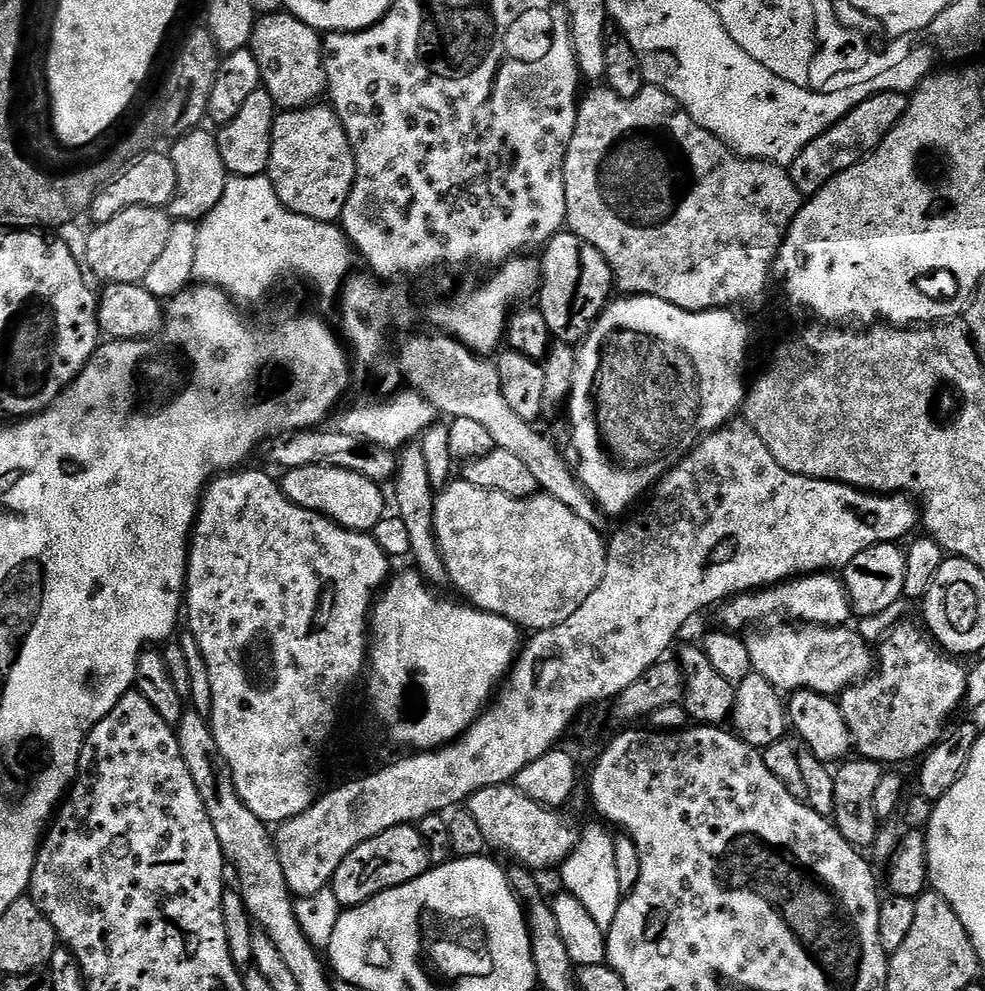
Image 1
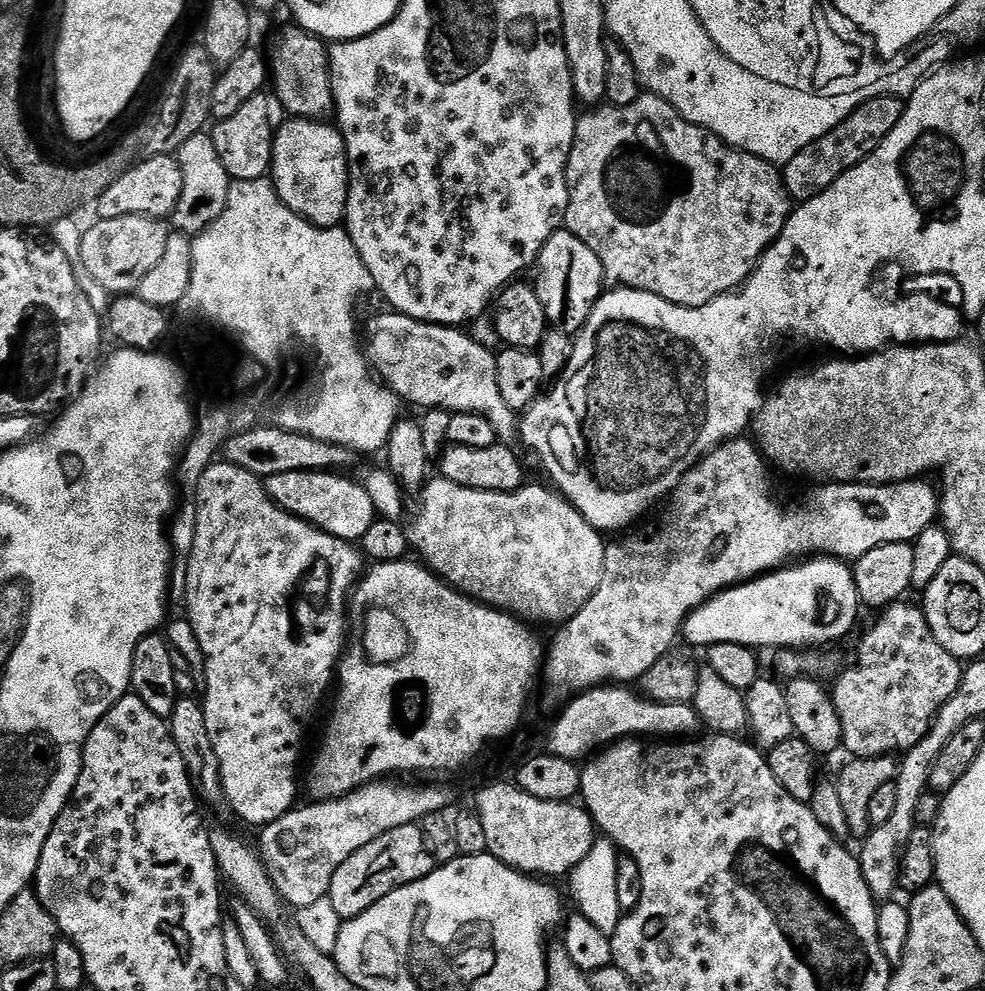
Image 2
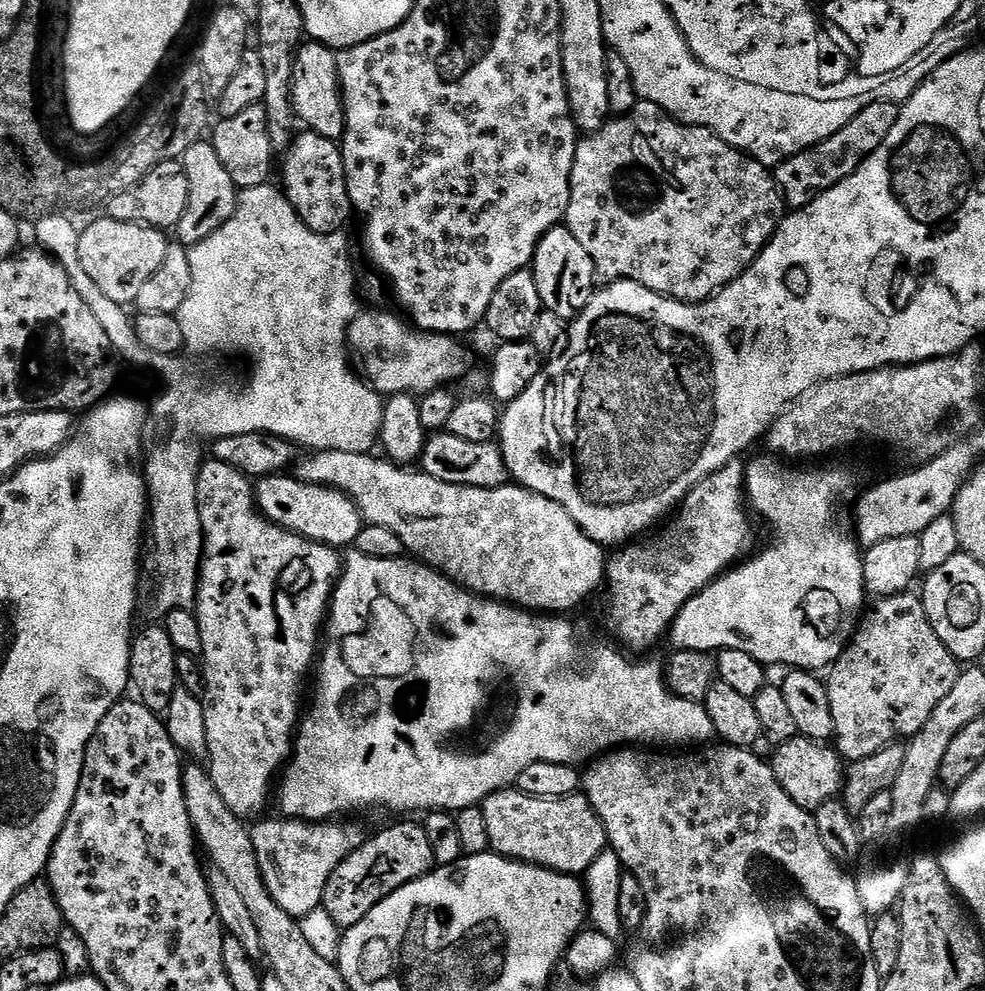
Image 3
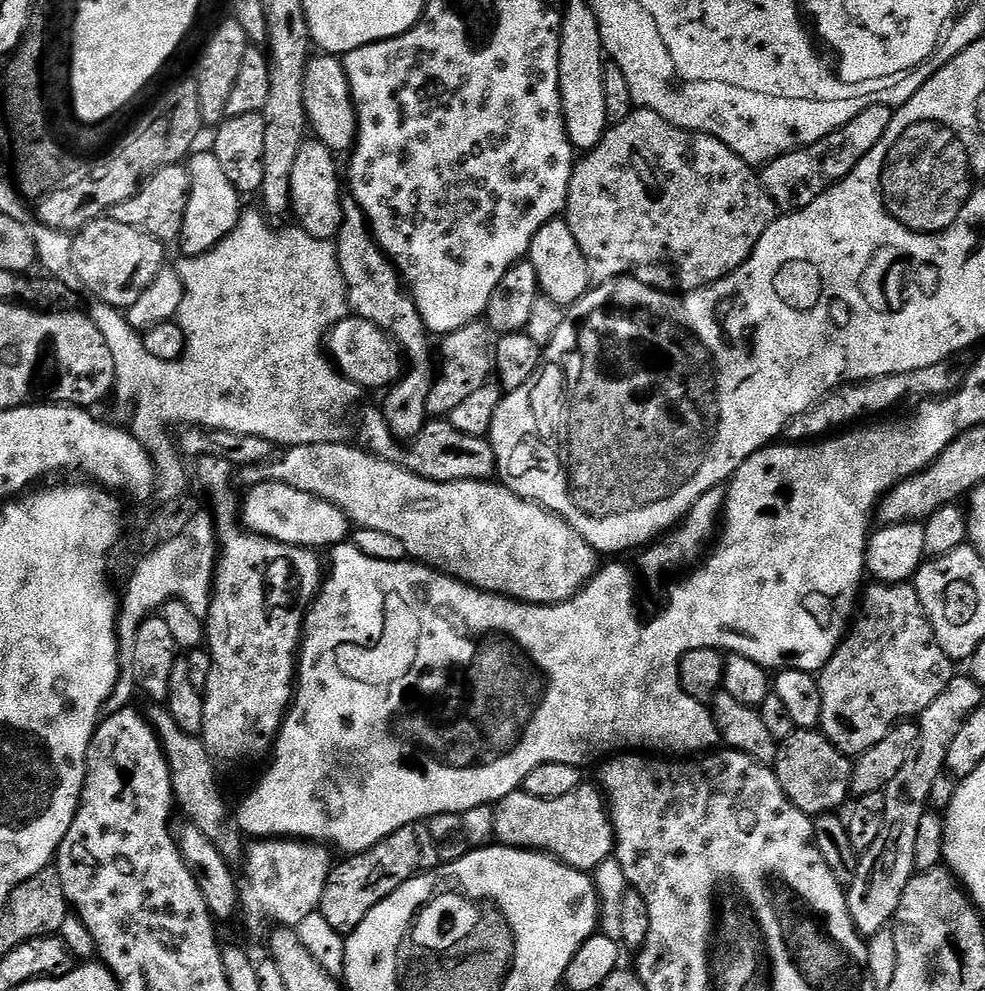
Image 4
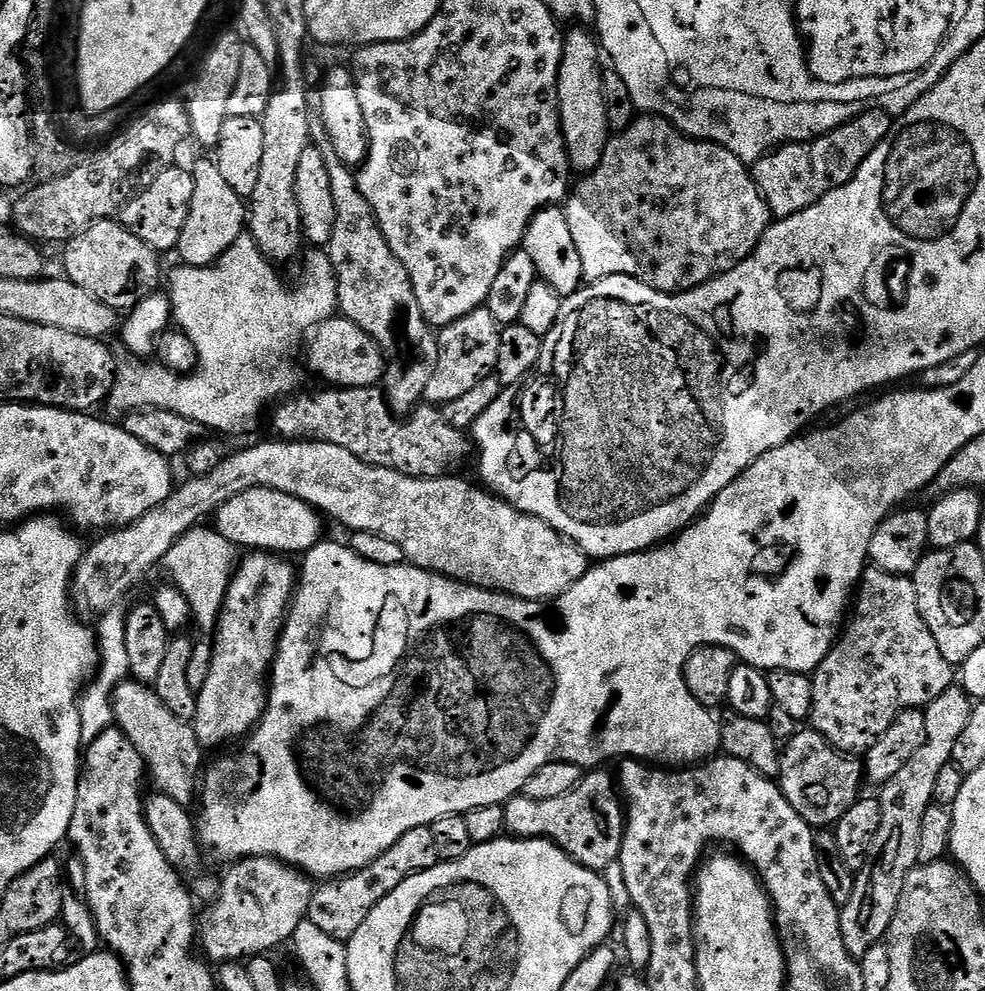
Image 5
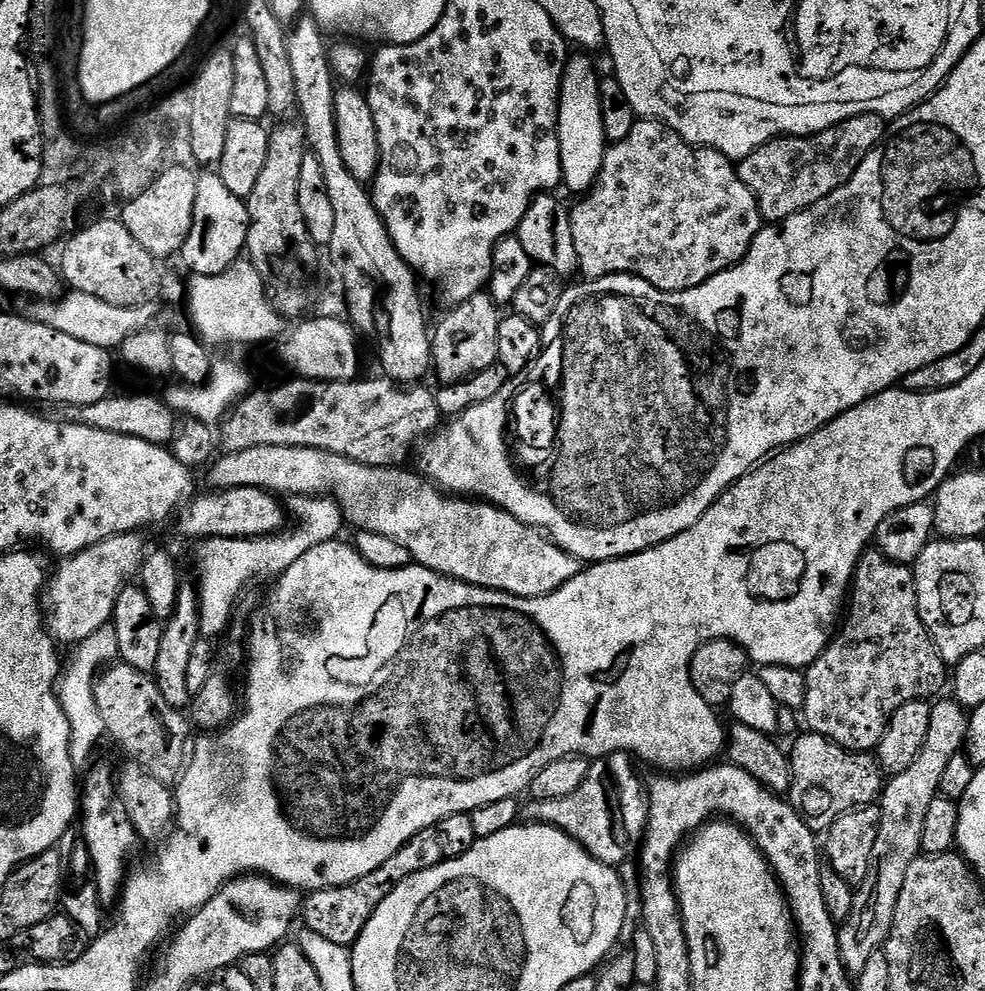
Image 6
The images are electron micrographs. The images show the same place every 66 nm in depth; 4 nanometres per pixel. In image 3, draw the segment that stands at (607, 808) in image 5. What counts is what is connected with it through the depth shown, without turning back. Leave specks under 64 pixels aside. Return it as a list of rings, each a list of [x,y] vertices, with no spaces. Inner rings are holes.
[[[515,787],[503,788],[487,797],[480,806],[486,814],[490,850],[508,860],[537,864],[555,872],[579,877],[609,847],[608,835],[587,796],[534,798]]]

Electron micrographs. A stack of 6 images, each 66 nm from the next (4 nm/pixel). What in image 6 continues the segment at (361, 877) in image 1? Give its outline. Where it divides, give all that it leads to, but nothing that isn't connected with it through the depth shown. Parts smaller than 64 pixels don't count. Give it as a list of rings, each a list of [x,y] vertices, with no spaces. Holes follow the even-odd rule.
[[[434,830],[414,834],[414,838],[410,838],[410,842],[406,842],[406,846],[402,846],[402,850],[398,850],[398,854],[394,854],[394,858],[386,858],[386,862],[382,862],[382,866],[378,866],[378,870],[366,874],[366,878],[358,878],[346,886],[327,888],[311,893],[302,904],[303,927],[309,932],[320,934],[329,942],[336,942],[338,946],[348,948],[355,944],[362,934],[366,922],[370,922],[374,910],[378,910],[380,903],[395,888],[402,886],[402,882],[406,882],[406,878],[410,878],[422,870],[430,870],[434,866],[438,866],[443,859],[444,855],[438,843],[438,834]]]

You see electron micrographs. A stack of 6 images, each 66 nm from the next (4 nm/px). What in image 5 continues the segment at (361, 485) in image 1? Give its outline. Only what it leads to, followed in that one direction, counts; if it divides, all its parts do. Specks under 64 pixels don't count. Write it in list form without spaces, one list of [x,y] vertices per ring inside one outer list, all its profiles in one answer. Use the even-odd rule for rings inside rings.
[[[255,488],[246,490],[230,502],[226,502],[214,514],[214,530],[222,538],[226,538],[237,549],[259,550],[273,554],[303,554],[320,543],[325,535],[326,520],[317,509],[306,502],[294,498],[290,494],[282,494],[282,490]]]

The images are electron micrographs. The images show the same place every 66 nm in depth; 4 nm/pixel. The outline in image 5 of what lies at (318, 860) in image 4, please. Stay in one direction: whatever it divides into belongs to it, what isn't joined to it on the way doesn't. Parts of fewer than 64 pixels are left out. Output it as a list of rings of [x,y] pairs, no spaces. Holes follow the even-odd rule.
[[[247,856],[244,860],[235,861],[229,868],[232,869],[220,880],[219,896],[211,901],[209,908],[212,909],[205,916],[203,913],[198,924],[198,944],[202,952],[204,947],[203,955],[209,961],[240,962],[245,958],[271,953],[271,948],[276,948],[279,944],[287,945],[294,930],[298,930],[298,926],[308,915],[310,898],[314,891],[313,881],[299,868],[273,860],[270,856]]]

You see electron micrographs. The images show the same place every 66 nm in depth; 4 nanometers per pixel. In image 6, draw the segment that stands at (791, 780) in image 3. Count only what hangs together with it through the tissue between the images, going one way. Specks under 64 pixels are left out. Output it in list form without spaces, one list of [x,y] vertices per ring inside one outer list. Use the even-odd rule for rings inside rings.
[[[810,731],[797,735],[791,744],[790,803],[796,809],[796,815],[802,817],[813,832],[823,833],[835,820],[842,818],[842,814],[877,803],[886,783],[886,776],[875,755],[849,752],[847,748],[838,746],[825,736]]]

